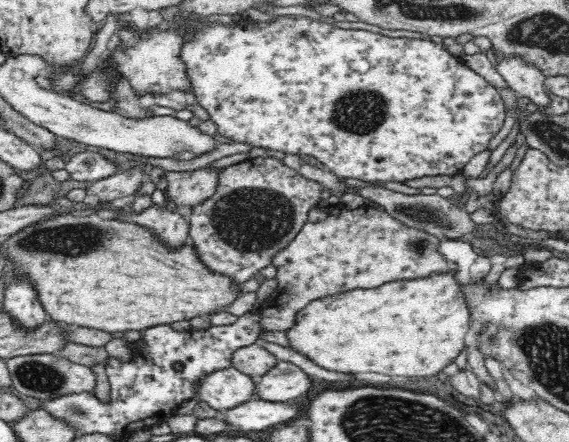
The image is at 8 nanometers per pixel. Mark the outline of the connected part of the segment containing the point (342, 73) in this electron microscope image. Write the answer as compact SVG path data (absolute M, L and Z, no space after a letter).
M309 17L300 18L280 18L273 22L257 22L252 20L245 20L236 24L222 24L213 23L209 26L203 26L199 32L195 32L195 36L192 37L190 42L186 42L182 48L180 54L181 60L186 64L186 71L191 79L191 86L193 87L194 94L198 100L198 104L203 106L207 112L209 112L213 122L217 124L217 129L219 135L231 139L235 142L247 142L247 144L252 144L253 147L262 146L265 149L280 150L285 152L285 154L305 154L307 156L315 157L319 162L325 165L325 169L331 171L336 176L341 176L343 178L355 178L367 183L387 183L387 182L397 182L403 183L405 180L413 180L414 178L421 178L421 176L451 176L462 171L463 167L467 162L470 161L475 154L483 152L486 150L491 142L491 139L498 134L503 126L505 119L505 106L504 100L500 95L500 91L495 89L491 84L487 83L483 77L475 73L471 68L465 65L459 57L453 56L443 43L436 43L429 39L411 39L402 37L387 37L379 33L373 33L367 30L358 29L343 29L335 27L331 24L323 23L320 21L314 21Z

